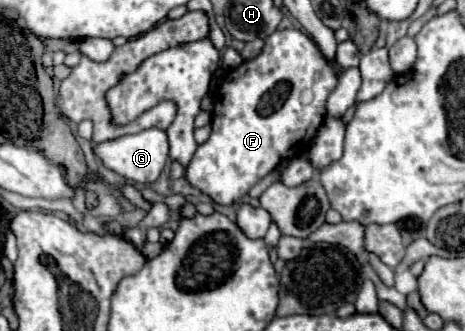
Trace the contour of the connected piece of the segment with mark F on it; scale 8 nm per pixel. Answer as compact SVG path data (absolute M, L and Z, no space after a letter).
M288 28L274 32L264 40L262 52L226 74L226 80L216 92L212 110L212 132L204 144L198 146L190 164L186 166L186 180L216 204L230 206L238 202L254 184L268 176L282 160L300 156L308 150L316 130L326 116L326 100L338 84L338 74L320 54L318 46L300 30Z

